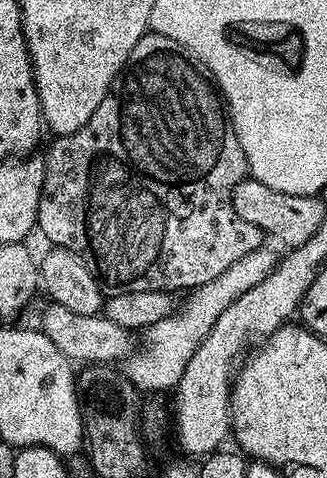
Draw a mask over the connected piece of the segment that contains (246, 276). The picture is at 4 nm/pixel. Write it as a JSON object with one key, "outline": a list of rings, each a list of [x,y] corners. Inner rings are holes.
{"outline":[[[264,248],[254,251],[251,255],[243,255],[239,263],[231,263],[223,275],[211,279],[211,283],[203,283],[198,289],[192,290],[185,301],[185,306],[178,308],[170,317],[159,319],[148,329],[144,330],[145,342],[141,345],[141,350],[130,352],[123,365],[123,372],[129,378],[131,384],[137,386],[138,390],[145,389],[169,389],[172,390],[183,379],[183,371],[187,371],[187,363],[191,363],[191,355],[203,343],[207,331],[215,327],[215,319],[243,295],[243,291],[251,291],[251,287],[262,279],[267,279],[267,275],[273,270],[275,257],[265,253]]]}

